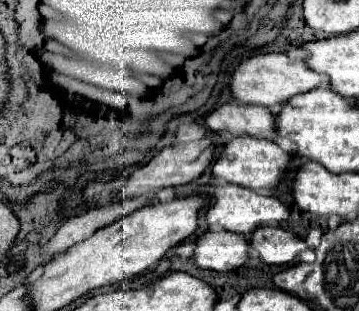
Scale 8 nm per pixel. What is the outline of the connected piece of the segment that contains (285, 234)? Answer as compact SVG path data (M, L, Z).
M261 227L251 235L251 247L259 253L261 261L269 265L287 265L301 251L307 249L307 243L291 231L279 227Z

